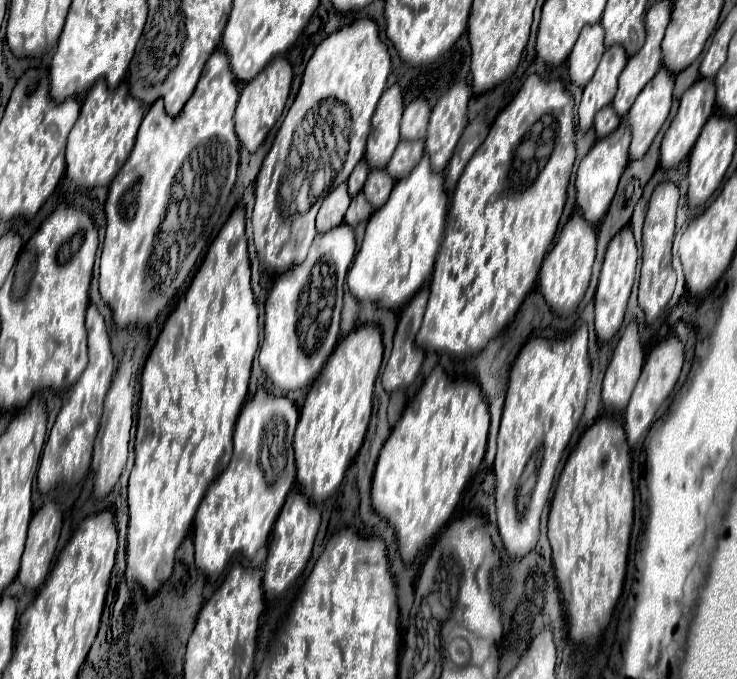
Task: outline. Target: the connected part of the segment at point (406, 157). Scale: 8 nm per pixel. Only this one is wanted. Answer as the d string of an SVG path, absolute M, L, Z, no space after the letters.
M400 141L386 171L390 173L390 177L402 179L416 167L422 155L424 155L424 141Z

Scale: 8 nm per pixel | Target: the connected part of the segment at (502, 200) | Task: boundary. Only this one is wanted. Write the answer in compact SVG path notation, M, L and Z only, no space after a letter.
M530 75L516 97L496 117L486 141L472 155L456 185L446 235L434 265L428 307L416 335L418 347L480 353L480 349L514 319L538 277L564 209L566 187L576 157L572 109L572 95L562 81L544 81L540 75Z

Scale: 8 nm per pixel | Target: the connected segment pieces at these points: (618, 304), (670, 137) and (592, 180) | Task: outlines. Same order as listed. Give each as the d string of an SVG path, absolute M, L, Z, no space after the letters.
M624 227L608 245L606 249L606 257L604 257L604 265L600 271L600 281L598 281L598 289L594 295L594 315L596 315L596 335L600 341L610 341L614 337L614 333L620 329L622 319L624 319L624 311L626 311L626 303L630 297L630 289L634 283L634 273L636 273L636 261L638 261L638 249L632 237L632 229Z
M698 79L690 89L684 91L682 99L680 99L680 107L676 117L672 119L668 131L664 133L662 139L662 149L660 149L660 165L664 169L672 169L676 167L682 159L686 159L690 155L690 149L694 147L704 123L708 121L708 117L714 111L714 81L712 79Z
M626 121L620 123L620 129L616 129L616 133L612 133L612 137L604 137L598 139L594 143L594 147L588 151L588 155L582 159L580 167L578 167L578 175L576 175L576 191L578 191L578 207L584 215L586 221L590 223L600 223L602 217L606 215L606 209L616 193L618 187L618 179L624 171L624 167L628 165L630 157L628 157L628 147L630 147L630 125Z

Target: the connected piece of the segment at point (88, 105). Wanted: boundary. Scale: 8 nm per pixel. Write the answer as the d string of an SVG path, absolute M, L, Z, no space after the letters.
M96 81L96 85L88 91L80 117L68 135L66 147L66 175L80 187L98 187L110 185L114 175L120 171L124 161L128 159L136 131L144 117L144 107L138 99L134 99L126 85L108 91L104 81Z

